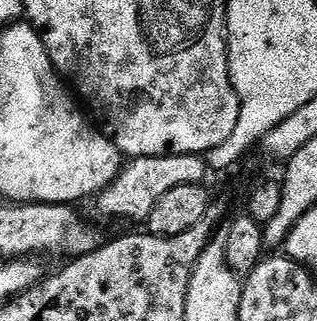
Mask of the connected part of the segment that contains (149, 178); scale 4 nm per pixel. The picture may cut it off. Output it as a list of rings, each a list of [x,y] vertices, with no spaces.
[[[166,155],[165,157],[133,157],[121,168],[120,173],[95,198],[96,213],[108,221],[140,221],[147,222],[154,211],[155,204],[174,187],[187,184],[203,186],[204,176],[209,176],[208,162],[203,156]]]

